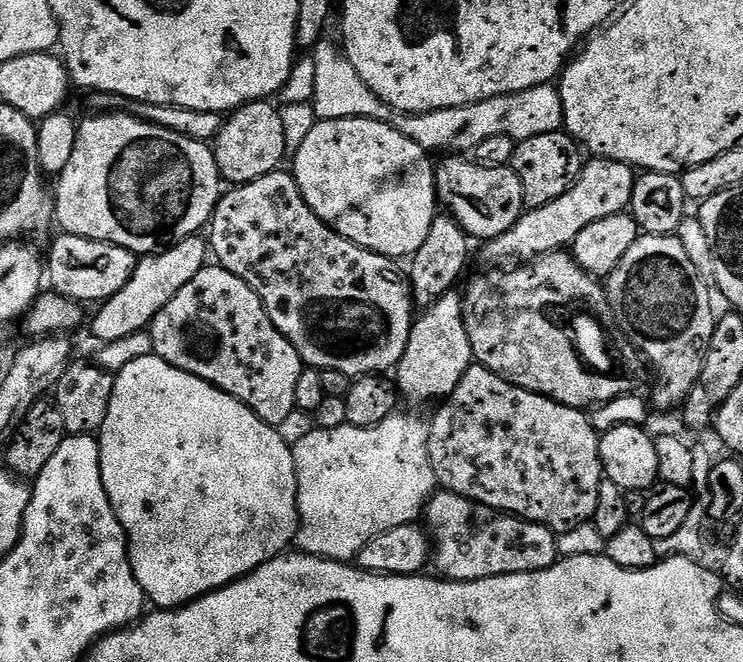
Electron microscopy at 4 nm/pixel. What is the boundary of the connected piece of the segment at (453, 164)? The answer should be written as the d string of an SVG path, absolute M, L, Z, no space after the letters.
M452 154L441 159L436 173L436 194L441 205L444 204L449 213L455 216L469 237L487 242L506 234L510 226L520 221L525 211L522 198L522 182L518 182L518 174L514 174L508 166L489 166L472 158L461 158Z

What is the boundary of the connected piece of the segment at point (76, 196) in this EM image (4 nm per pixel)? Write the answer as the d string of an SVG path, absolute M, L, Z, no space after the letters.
M108 110L103 114L92 114L89 120L84 120L80 124L80 129L76 132L76 141L70 144L72 153L70 162L58 174L60 180L54 184L54 220L59 231L70 236L81 236L91 240L101 240L107 244L117 244L126 250L137 254L155 254L163 249L172 247L179 240L185 240L187 236L195 236L211 221L212 212L216 208L216 203L220 201L222 195L222 181L220 171L216 165L216 153L203 140L186 138L174 130L166 130L157 124L147 124L146 121L132 116L126 110Z

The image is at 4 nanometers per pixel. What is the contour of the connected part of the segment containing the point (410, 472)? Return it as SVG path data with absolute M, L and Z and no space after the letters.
M400 415L387 416L373 428L359 428L347 422L341 423L341 428L316 428L291 445L300 511L300 528L296 531L294 544L299 551L327 560L352 562L359 557L362 546L378 538L378 534L421 519L430 497L438 488L430 462L428 424L416 416Z

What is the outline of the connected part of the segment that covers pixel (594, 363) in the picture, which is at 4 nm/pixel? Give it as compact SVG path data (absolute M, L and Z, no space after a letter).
M564 250L550 252L546 256L538 256L531 262L524 262L513 268L516 268L513 272L480 272L469 282L468 289L463 289L466 334L470 334L470 346L475 363L482 365L483 368L489 368L494 374L498 374L503 380L522 390L542 394L546 398L557 400L560 404L581 410L588 410L595 405L605 404L627 392L636 392L638 388L636 380L643 378L646 361L633 344L622 338L617 325L609 319L610 305L605 285L597 277L591 276L586 270L582 270L580 263Z

